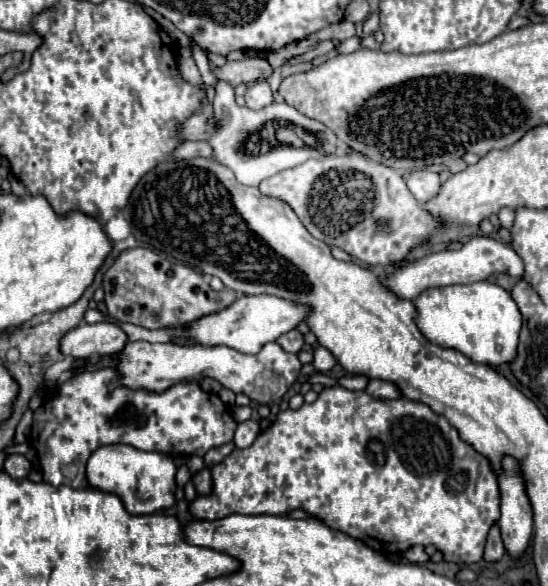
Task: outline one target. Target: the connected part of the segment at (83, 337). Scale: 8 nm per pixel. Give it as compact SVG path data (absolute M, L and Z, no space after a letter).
M112 322L80 324L62 338L62 354L72 358L96 358L118 354L128 342L126 332Z

